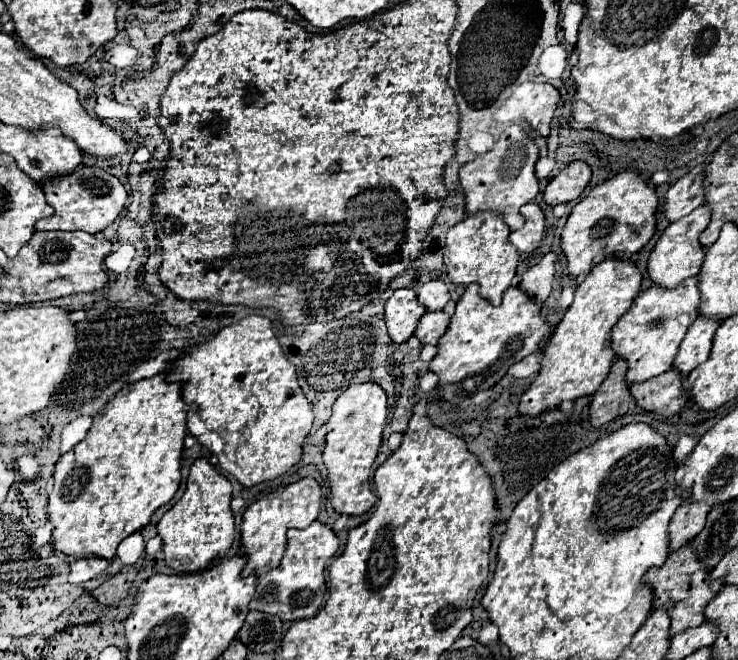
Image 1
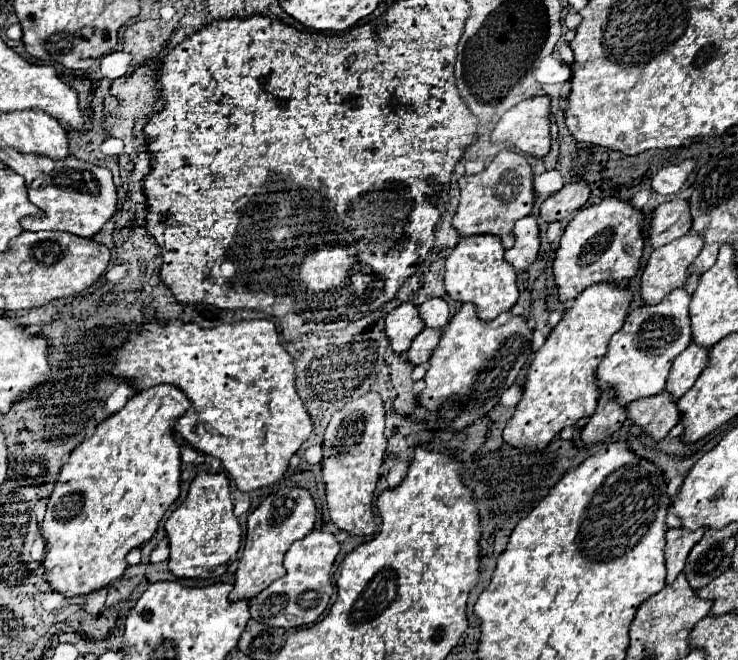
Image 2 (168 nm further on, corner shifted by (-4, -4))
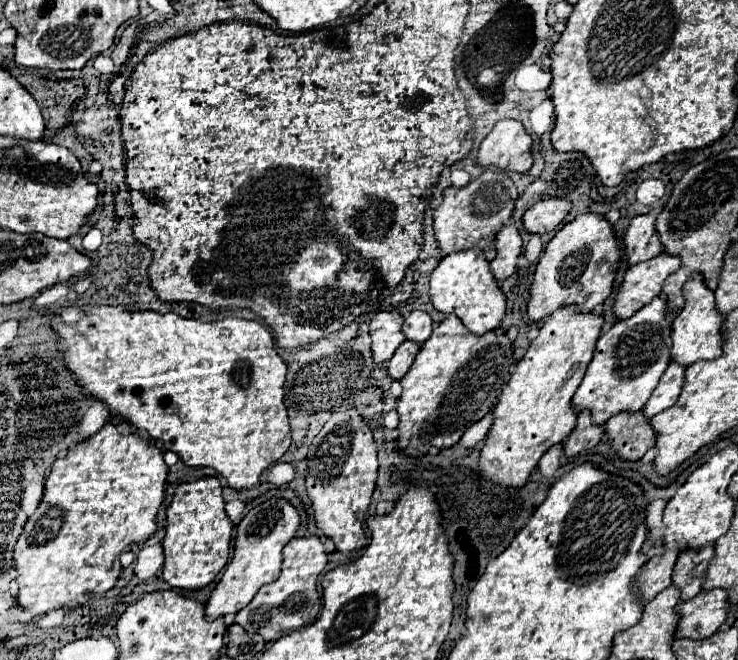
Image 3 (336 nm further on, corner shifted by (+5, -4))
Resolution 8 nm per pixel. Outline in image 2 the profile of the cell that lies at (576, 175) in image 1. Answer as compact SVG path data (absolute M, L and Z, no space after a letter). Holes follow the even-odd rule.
M582 182L566 184L560 192L552 194L544 204L540 206L540 218L544 222L558 222L580 210L590 196L590 188L582 186Z

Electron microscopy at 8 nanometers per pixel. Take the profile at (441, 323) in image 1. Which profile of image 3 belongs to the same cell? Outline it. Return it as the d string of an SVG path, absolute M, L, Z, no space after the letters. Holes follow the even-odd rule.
M405 340L405 344L399 346L395 350L393 358L387 362L387 368L389 368L391 378L395 378L395 380L403 378L407 374L407 370L411 368L411 364L413 364L413 360L415 360L417 354L419 354L419 344Z

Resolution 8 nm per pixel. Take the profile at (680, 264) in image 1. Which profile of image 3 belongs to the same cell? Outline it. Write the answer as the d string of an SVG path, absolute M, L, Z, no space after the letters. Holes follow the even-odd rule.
M661 252L659 256L633 264L617 292L613 312L617 318L629 318L643 306L647 306L655 296L661 294L661 286L669 274L679 270L681 258L675 254Z

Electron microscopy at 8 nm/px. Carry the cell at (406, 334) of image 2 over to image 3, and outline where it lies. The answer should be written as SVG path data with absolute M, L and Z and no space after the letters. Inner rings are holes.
M377 312L371 320L371 348L375 362L387 362L395 350L405 342L405 334L401 330L403 316L399 312Z

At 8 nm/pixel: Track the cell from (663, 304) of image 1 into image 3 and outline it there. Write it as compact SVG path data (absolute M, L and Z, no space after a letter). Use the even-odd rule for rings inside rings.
M663 296L653 298L631 318L615 322L597 340L593 360L573 396L575 412L591 410L593 422L605 424L617 412L641 410L669 364L671 330L671 320L667 318L667 300Z

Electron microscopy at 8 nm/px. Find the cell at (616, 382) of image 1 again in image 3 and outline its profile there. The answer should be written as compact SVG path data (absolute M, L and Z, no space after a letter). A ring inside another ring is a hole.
M581 412L575 430L571 432L571 436L563 444L565 454L567 456L575 456L575 454L579 454L583 450L591 450L593 446L599 444L603 432L605 432L605 428L593 424L589 412Z

